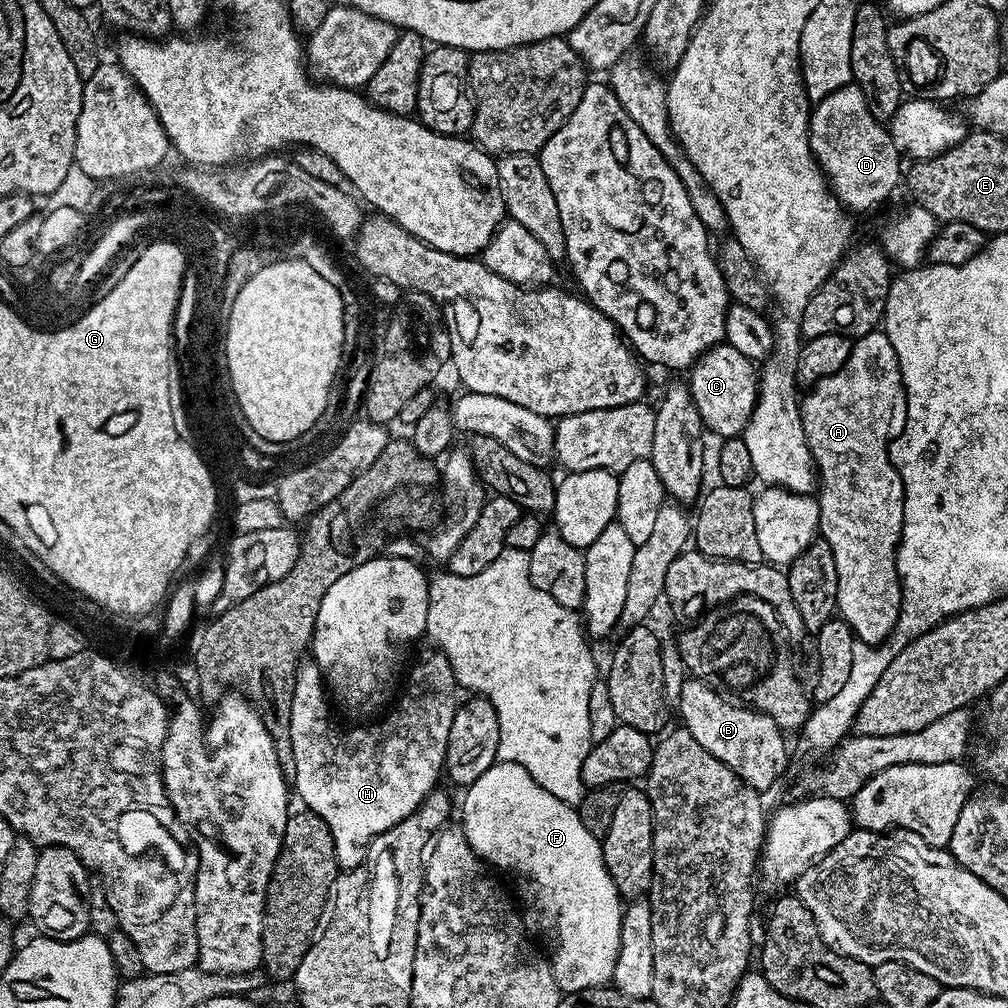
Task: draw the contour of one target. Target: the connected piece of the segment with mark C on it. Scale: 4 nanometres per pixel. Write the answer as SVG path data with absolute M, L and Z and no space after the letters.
M717 346L708 349L690 369L692 377L686 380L688 393L692 395L694 406L698 410L698 414L702 418L705 429L709 433L712 432L719 438L739 437L744 431L744 427L748 424L750 414L756 405L756 393L758 391L757 377L752 377L753 361L747 360L742 354L738 354L738 350L727 346Z

